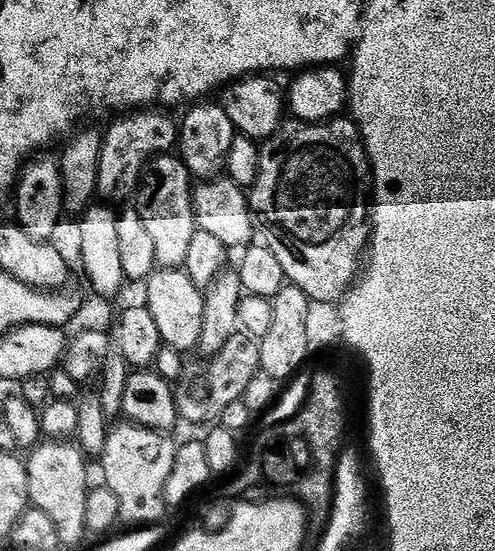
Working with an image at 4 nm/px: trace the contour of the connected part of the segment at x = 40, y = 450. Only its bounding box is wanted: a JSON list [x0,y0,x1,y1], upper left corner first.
[26,441,89,523]

